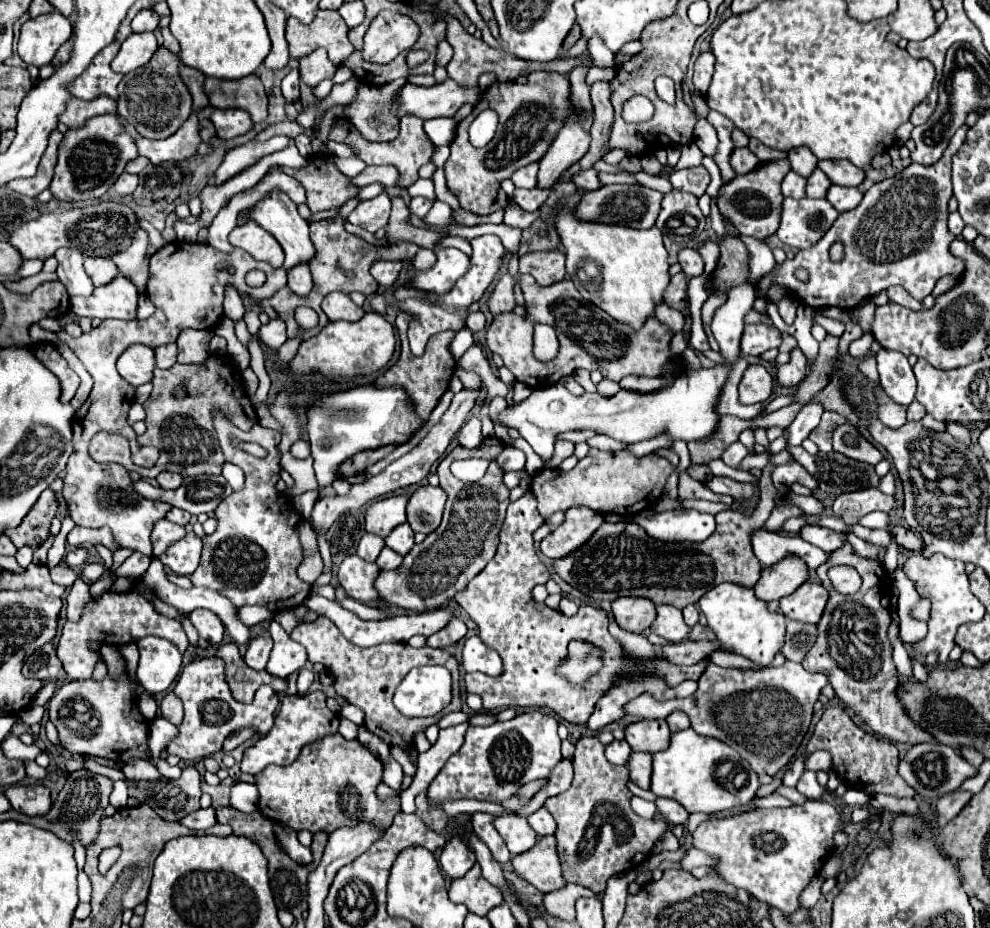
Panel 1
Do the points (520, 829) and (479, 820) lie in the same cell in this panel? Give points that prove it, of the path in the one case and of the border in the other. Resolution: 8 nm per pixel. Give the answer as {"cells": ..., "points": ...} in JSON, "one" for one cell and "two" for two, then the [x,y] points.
{"cells":"two","points":[[497,815],[494,820],[495,829],[505,840],[512,856]]}

